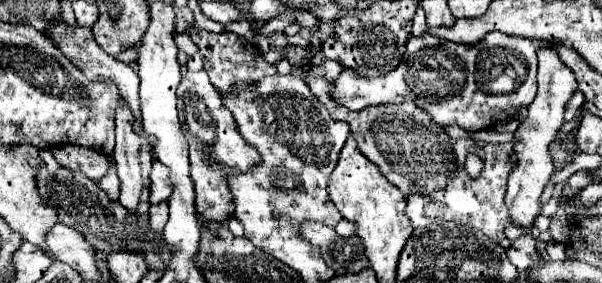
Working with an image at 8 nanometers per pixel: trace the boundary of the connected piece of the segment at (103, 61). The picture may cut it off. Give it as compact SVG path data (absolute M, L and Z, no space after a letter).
M63 21L61 23L55 23L47 35L53 39L55 45L59 45L59 49L85 73L85 77L89 77L89 81L101 81L101 79L111 79L113 83L117 83L119 87L119 95L123 95L131 107L131 111L135 113L135 117L141 117L141 109L139 109L139 77L137 77L137 71L127 65L127 63L121 63L117 61L115 57L111 57L109 53L105 53L97 41L93 39L93 33L89 27L75 27L75 29L69 29Z

